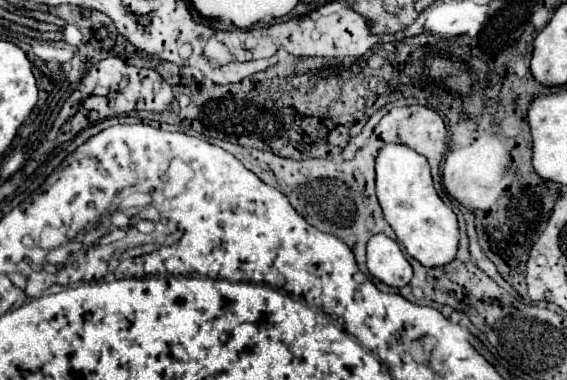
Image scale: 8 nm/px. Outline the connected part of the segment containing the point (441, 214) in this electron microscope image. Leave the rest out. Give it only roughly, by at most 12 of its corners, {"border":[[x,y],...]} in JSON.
{"border":[[406,145],[376,159],[384,219],[424,267],[456,257],[458,221],[428,161]]}

